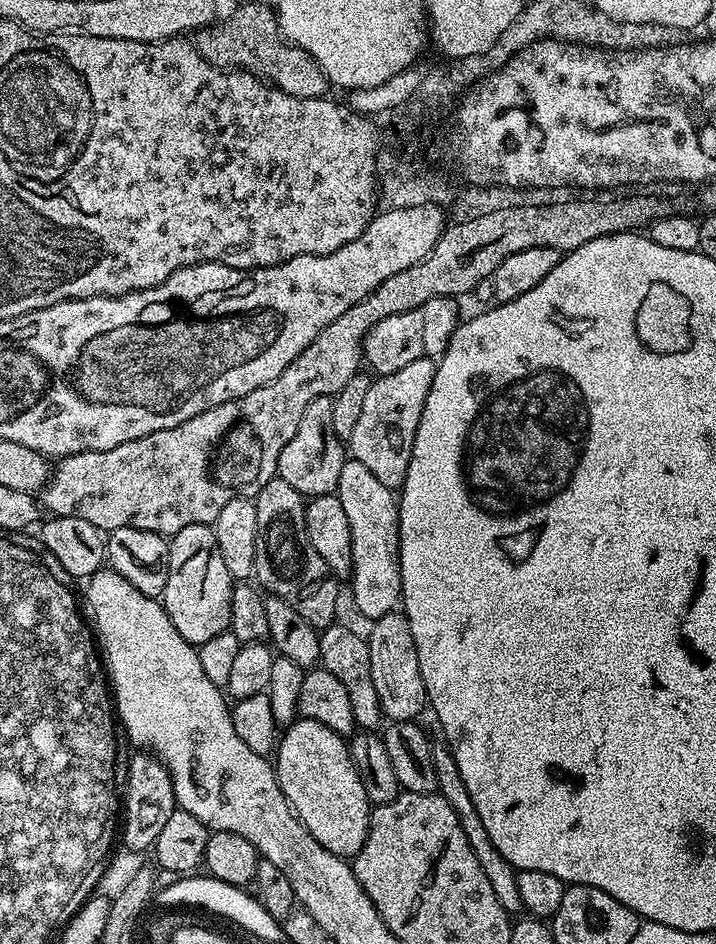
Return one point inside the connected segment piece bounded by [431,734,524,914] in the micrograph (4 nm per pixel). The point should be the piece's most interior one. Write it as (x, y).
(501, 875)

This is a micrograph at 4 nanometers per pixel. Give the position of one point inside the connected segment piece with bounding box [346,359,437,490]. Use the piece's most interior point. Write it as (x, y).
(383, 440)

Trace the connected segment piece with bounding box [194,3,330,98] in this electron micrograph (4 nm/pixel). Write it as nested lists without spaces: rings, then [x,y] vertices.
[[[244,4],[233,16],[226,17],[220,25],[217,23],[211,29],[212,33],[197,31],[194,36],[196,48],[215,68],[252,72],[298,98],[324,96],[330,88],[326,74],[309,52],[282,38],[275,11],[264,4]]]

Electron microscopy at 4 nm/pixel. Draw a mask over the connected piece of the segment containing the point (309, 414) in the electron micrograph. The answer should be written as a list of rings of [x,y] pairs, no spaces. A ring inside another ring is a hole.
[[[332,397],[314,398],[314,402],[306,406],[306,414],[302,414],[302,422],[298,422],[294,438],[290,438],[290,442],[282,446],[282,454],[278,454],[276,476],[290,482],[290,486],[294,486],[294,490],[298,490],[305,498],[333,495],[338,486],[338,474],[342,474],[346,448],[334,434],[334,425],[330,418],[332,411]]]

